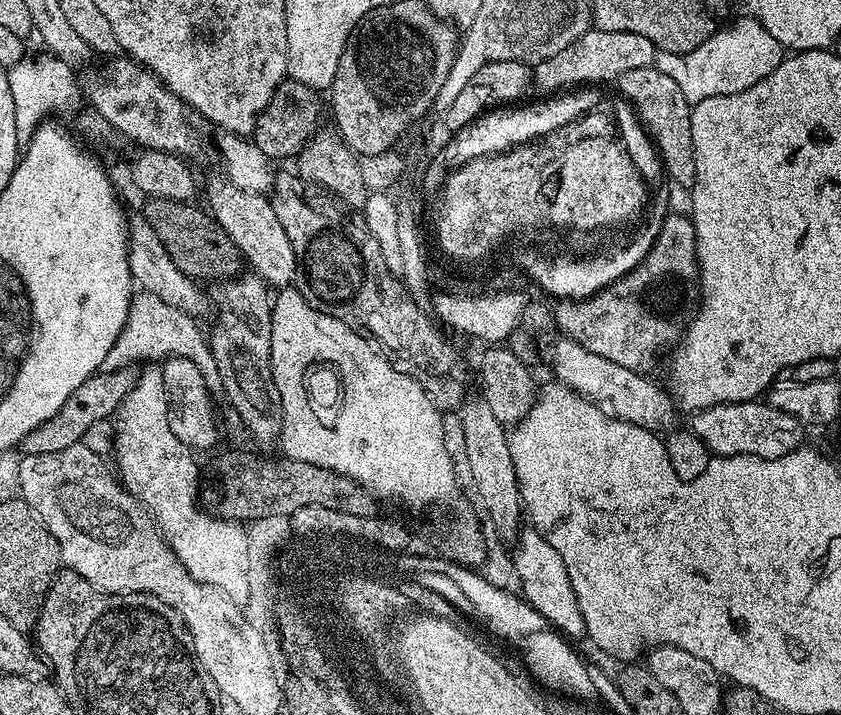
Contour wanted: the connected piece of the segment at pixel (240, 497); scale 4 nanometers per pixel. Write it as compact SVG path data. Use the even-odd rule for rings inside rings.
M224 452L209 462L202 476L202 487L198 497L203 511L222 520L251 522L275 515L290 517L302 506L326 506L327 509L338 510L346 514L375 517L377 515L377 497L363 488L357 480L338 474L334 470L326 470L322 466L314 466L314 462L302 462L279 458L271 460L268 456L255 456L252 452Z

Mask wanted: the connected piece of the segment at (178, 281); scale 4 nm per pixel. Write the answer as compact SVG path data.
M136 214L136 217L133 215L128 225L128 261L133 281L143 291L154 294L154 298L162 298L162 302L176 306L178 310L191 316L203 318L207 312L209 315L209 293L203 292L200 289L203 287L197 281L193 280L191 276L182 274L182 270L178 270L178 266L174 266L174 258L170 258L170 254L166 254L166 246L162 246L158 234L154 234L150 222L146 222L146 218L142 214Z

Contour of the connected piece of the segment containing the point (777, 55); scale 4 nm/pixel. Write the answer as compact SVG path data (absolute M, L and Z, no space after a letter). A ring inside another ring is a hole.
M741 16L741 20L733 19L719 32L706 38L698 50L690 50L686 54L657 51L654 66L678 82L678 90L682 90L689 104L697 104L702 102L702 98L714 98L718 94L738 94L738 90L746 90L754 86L754 82L762 82L762 78L770 75L784 61L786 49L780 45L778 38L773 38L770 30L763 28L751 16Z

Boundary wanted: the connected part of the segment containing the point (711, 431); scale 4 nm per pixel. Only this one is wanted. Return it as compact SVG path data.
M759 399L702 408L691 420L690 431L708 447L712 456L757 456L773 460L796 451L805 443L806 428L798 418Z

